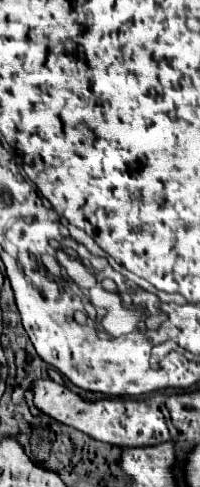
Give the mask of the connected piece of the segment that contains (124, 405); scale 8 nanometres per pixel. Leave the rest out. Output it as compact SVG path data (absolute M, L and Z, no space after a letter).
M35 380L31 384L33 392L33 404L39 408L39 412L47 414L49 418L67 424L95 440L109 442L115 446L151 446L169 442L171 434L167 430L165 418L159 410L161 398L151 396L149 400L111 400L103 398L97 402L85 402L65 386L53 382L53 380Z

